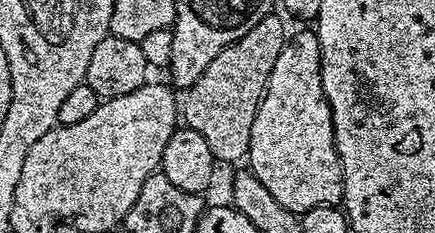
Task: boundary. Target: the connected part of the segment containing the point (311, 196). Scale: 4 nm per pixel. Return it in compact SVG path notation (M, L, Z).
M315 30L300 31L297 35L289 34L285 38L284 48L282 53L278 53L278 61L274 61L274 69L270 69L270 81L254 117L246 163L252 174L258 177L258 181L266 185L274 201L278 201L278 205L286 209L303 213L315 207L335 207L343 204L342 165L336 152L330 105L322 89L320 42Z

